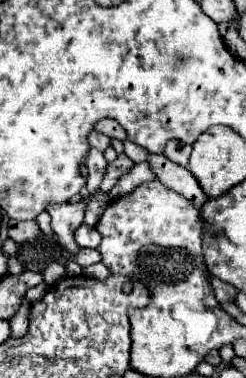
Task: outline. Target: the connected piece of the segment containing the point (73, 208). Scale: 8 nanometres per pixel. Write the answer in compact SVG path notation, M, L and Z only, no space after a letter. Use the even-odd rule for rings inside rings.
M86 197L78 203L56 203L56 207L46 207L52 217L52 229L58 241L68 249L68 253L78 253L78 245L74 241L74 229L82 225L84 209L91 197Z

